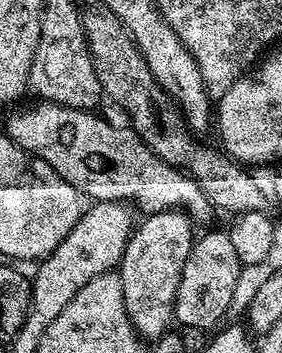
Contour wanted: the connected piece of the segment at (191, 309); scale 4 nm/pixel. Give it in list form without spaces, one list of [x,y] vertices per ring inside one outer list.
[[[226,229],[200,233],[189,248],[185,268],[181,268],[181,280],[175,293],[174,321],[180,327],[188,325],[206,332],[214,331],[227,318],[227,309],[233,300],[233,288],[237,285],[240,269],[233,240]]]

